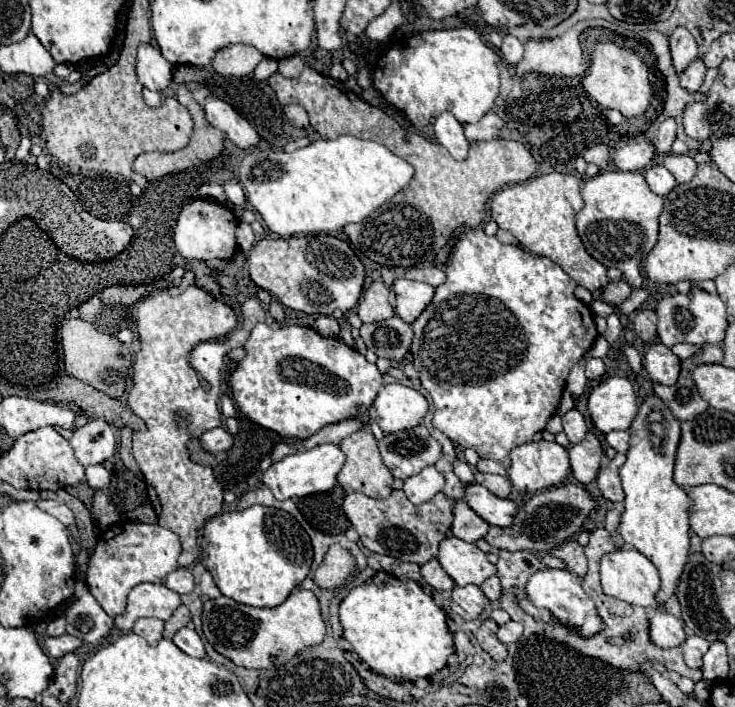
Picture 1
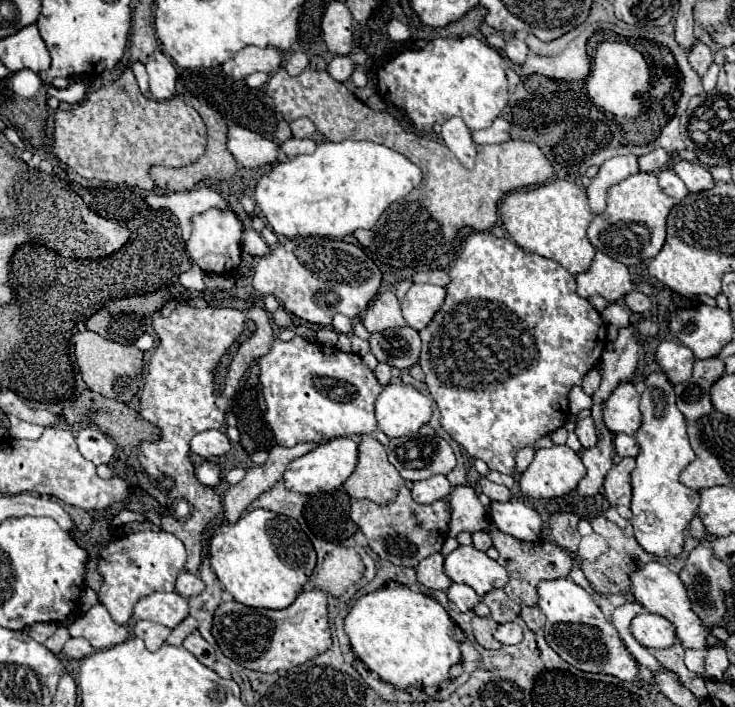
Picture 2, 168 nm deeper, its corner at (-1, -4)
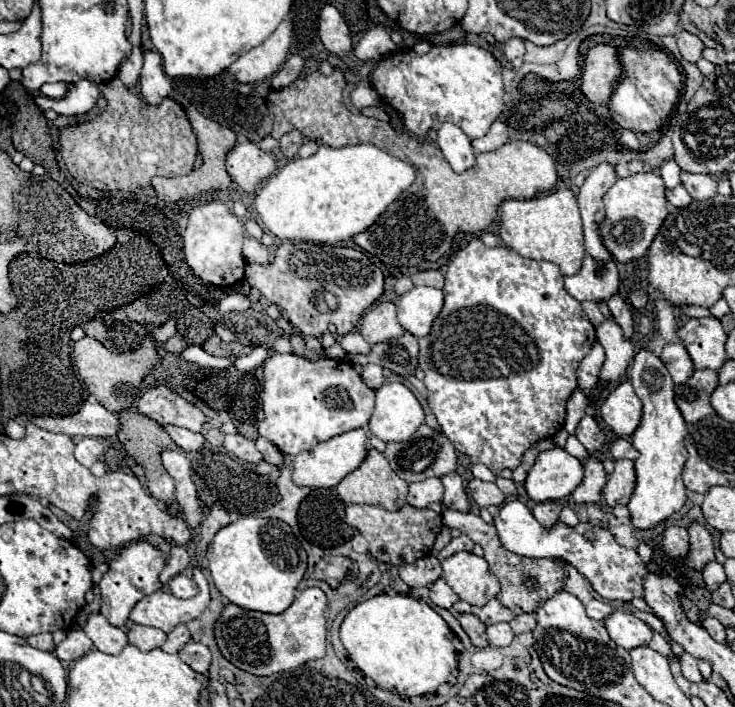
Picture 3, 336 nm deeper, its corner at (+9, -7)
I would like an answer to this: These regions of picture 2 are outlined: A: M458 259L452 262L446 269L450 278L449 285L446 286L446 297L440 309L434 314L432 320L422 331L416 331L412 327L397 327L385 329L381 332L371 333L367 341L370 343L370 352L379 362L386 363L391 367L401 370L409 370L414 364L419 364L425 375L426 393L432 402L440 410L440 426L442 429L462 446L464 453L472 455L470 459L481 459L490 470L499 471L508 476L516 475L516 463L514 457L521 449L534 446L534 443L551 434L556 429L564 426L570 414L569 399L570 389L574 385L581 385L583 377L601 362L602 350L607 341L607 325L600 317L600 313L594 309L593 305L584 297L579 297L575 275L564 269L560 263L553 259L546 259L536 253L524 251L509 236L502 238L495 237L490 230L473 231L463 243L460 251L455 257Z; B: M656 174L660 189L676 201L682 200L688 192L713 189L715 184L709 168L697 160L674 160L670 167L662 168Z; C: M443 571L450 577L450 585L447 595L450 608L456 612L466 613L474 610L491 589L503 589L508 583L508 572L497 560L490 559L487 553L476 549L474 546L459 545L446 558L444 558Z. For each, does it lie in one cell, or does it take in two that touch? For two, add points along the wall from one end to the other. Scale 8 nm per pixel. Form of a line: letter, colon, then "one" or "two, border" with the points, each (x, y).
A: two, border (419, 332), (420, 349), (417, 359), (418, 363)
B: two, border (670, 167), (680, 179), (689, 191)
C: two, border (452, 582), (467, 584), (480, 598)

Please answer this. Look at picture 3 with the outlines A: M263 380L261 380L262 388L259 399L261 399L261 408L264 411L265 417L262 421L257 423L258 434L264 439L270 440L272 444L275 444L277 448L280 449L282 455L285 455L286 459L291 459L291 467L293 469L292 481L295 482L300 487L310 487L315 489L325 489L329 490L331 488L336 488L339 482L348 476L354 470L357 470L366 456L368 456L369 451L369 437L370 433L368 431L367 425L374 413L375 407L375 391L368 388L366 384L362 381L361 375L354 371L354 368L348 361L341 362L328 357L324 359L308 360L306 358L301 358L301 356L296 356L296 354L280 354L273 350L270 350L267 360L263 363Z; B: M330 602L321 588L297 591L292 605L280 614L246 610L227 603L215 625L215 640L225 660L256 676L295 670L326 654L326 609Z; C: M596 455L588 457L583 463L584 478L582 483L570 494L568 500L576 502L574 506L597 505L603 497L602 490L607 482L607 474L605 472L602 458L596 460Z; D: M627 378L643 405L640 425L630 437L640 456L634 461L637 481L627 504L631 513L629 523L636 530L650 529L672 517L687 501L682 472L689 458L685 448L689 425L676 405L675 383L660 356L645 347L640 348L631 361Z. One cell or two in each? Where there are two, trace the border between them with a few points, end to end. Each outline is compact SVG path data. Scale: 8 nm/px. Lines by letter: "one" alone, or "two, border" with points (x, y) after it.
A: two, border (366, 428), (356, 427), (343, 431), (318, 443), (311, 449), (300, 451), (291, 459)
B: one
C: one
D: one

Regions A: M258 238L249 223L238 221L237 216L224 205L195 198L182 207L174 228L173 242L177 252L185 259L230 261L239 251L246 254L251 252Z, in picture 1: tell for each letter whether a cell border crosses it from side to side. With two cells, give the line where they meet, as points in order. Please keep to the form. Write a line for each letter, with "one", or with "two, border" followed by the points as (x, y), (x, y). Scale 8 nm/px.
A: two, border (239, 221), (235, 227), (235, 241), (239, 250)

